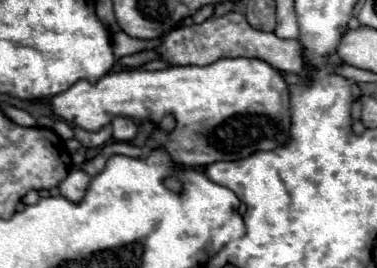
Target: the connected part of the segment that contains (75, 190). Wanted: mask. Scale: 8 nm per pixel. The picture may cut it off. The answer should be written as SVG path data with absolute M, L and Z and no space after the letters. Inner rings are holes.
M77 168L77 170L71 170L69 176L59 184L59 192L71 202L79 202L85 196L89 182L91 182L91 176L81 168Z

